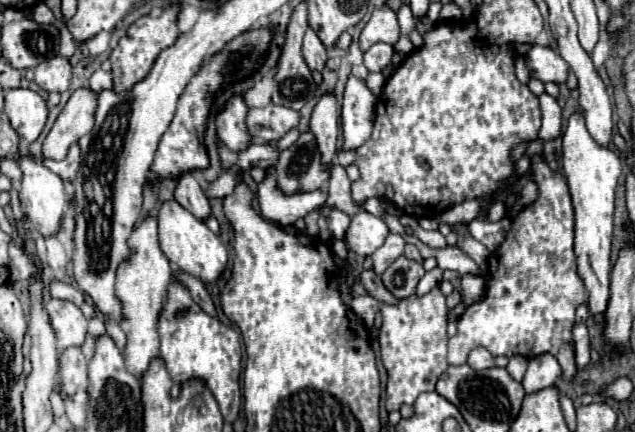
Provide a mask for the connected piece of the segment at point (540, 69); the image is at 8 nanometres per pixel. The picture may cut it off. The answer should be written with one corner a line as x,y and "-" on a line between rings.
532,45
528,49
526,67
530,75
534,79
540,79
542,83
554,81
560,85
566,81
566,73
568,73
566,61
556,51
552,51
550,47
542,47
542,45

